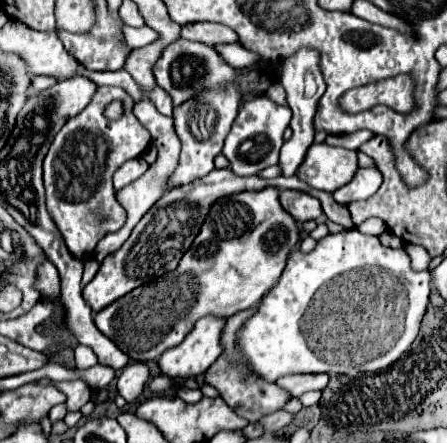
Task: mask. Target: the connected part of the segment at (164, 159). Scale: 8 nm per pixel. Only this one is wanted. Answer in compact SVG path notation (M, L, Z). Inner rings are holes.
M144 97L142 101L138 101L138 103L134 105L132 113L134 113L134 115L138 117L138 121L150 131L150 135L152 135L152 139L154 139L154 143L156 143L156 147L158 147L158 157L156 162L149 166L142 177L138 177L134 183L130 183L128 187L120 189L120 191L116 193L118 203L120 203L120 205L126 209L126 213L128 213L128 219L126 219L126 223L124 223L124 227L122 227L120 231L110 233L110 235L106 235L106 237L102 237L102 239L98 241L98 247L94 249L94 259L99 263L104 260L110 251L116 251L116 249L120 249L120 247L124 245L124 241L130 237L134 225L136 225L156 201L162 197L166 191L166 182L178 165L180 139L178 139L178 135L176 135L176 131L174 131L172 119L170 119L170 117L164 117L164 115L158 115L154 103L152 103L148 97Z

